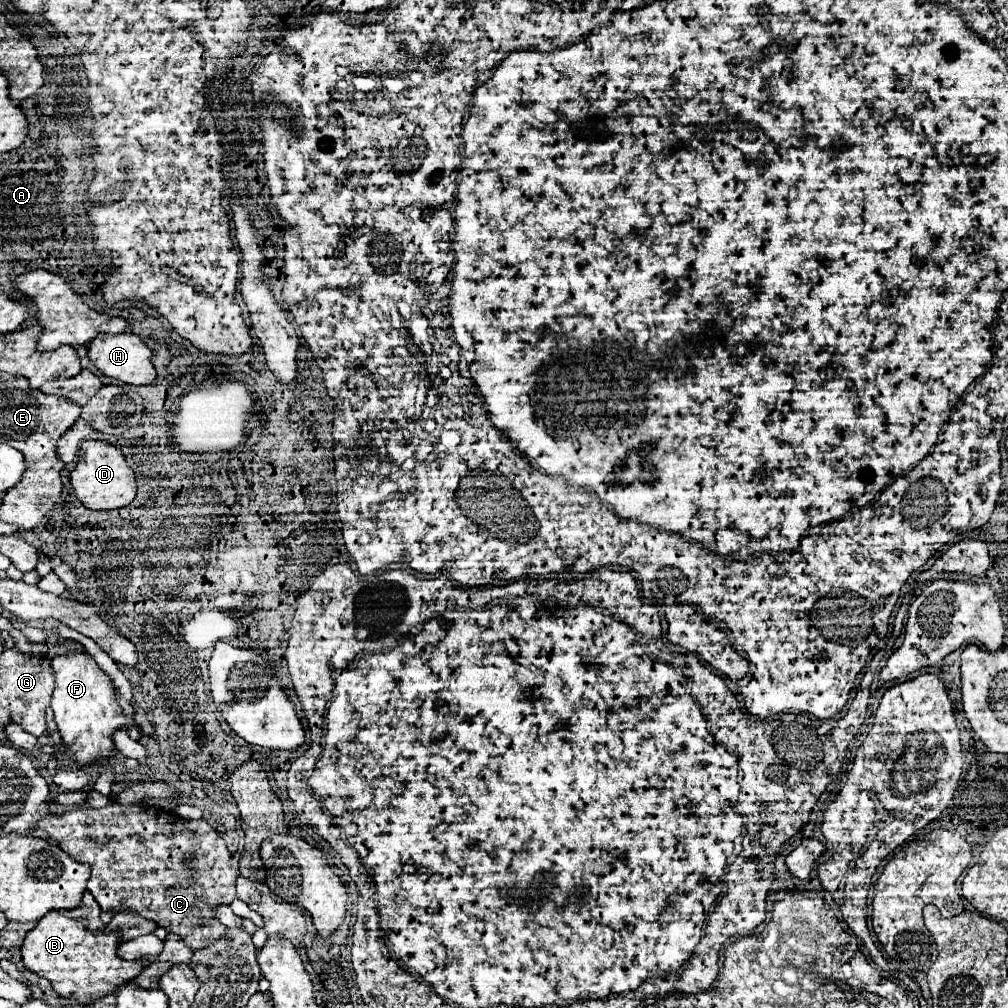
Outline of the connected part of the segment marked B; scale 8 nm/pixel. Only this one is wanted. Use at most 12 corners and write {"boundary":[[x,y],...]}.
{"boundary":[[50,911],[22,963],[60,997],[92,1005],[134,981],[118,933]]}

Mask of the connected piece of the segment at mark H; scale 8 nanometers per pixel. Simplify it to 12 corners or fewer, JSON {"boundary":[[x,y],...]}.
{"boundary":[[100,333],[88,359],[102,375],[150,385],[152,351],[138,335]]}

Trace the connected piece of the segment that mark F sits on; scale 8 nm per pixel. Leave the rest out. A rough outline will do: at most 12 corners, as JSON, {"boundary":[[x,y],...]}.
{"boundary":[[88,653],[54,657],[52,711],[78,765],[116,755],[110,677]]}

